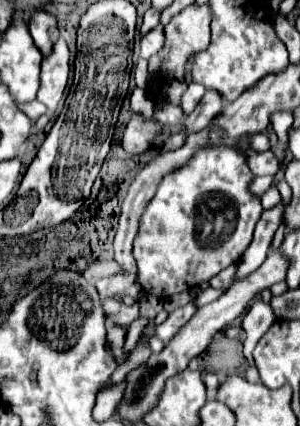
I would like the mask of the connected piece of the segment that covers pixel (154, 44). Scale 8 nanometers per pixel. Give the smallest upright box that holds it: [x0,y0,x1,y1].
[141,25,165,59]

